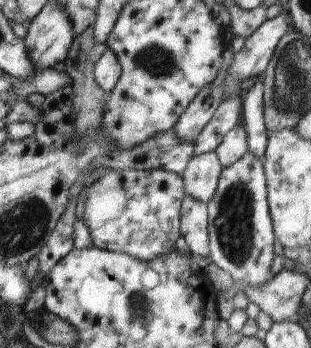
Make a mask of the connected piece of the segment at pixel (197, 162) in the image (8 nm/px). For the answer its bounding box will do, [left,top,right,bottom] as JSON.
[182,151,223,203]

